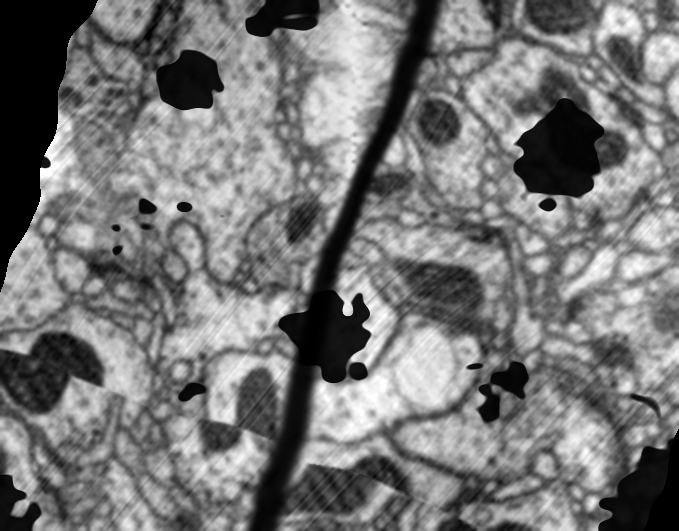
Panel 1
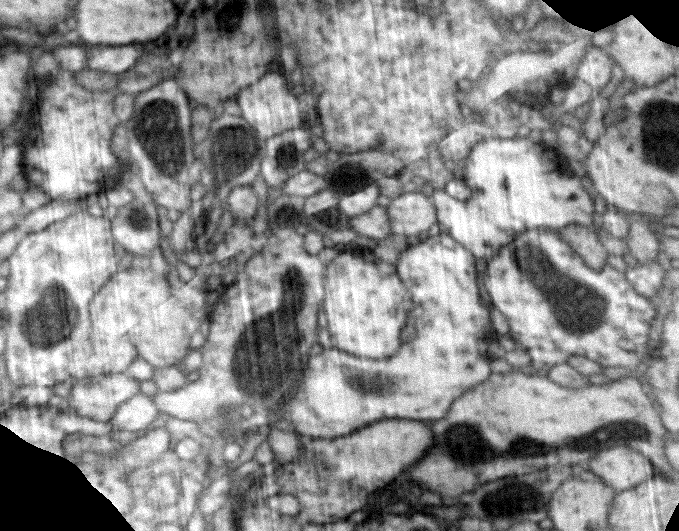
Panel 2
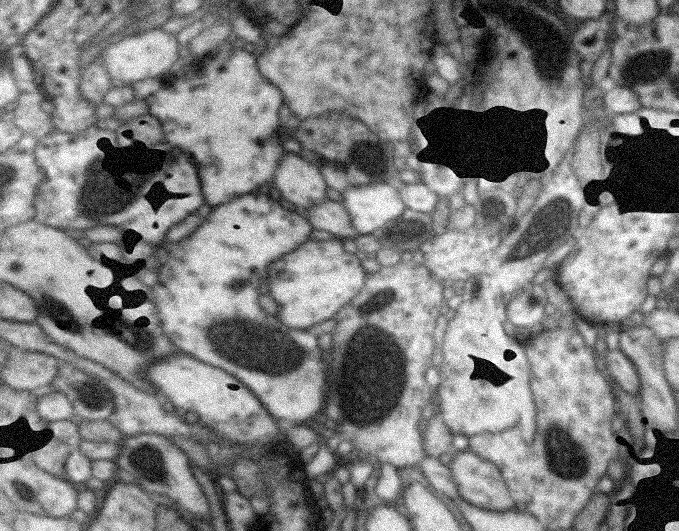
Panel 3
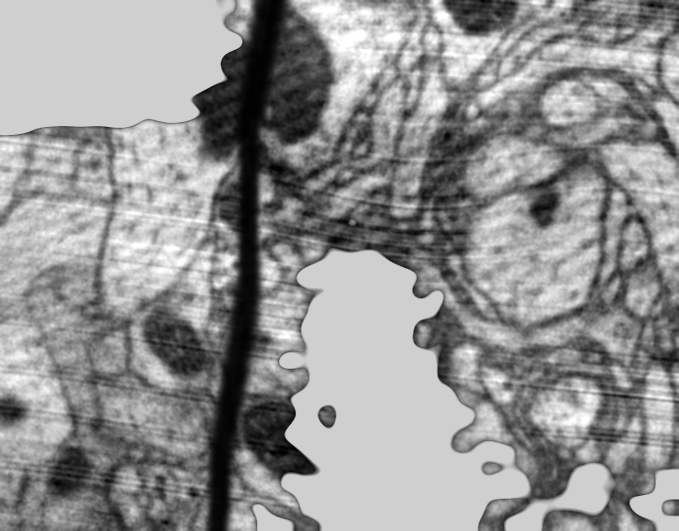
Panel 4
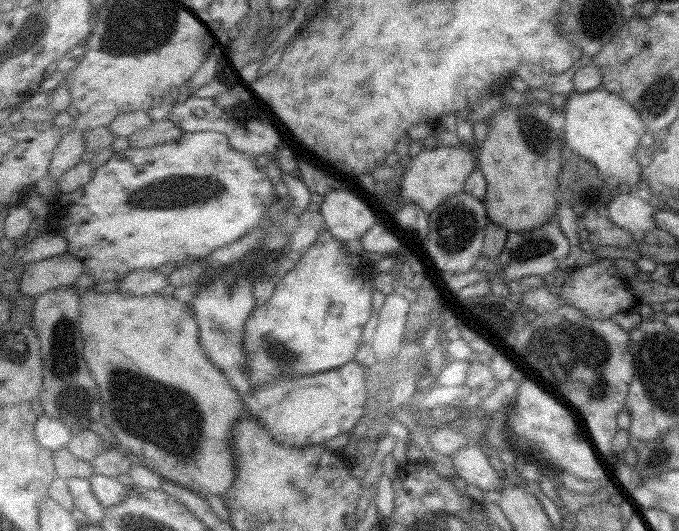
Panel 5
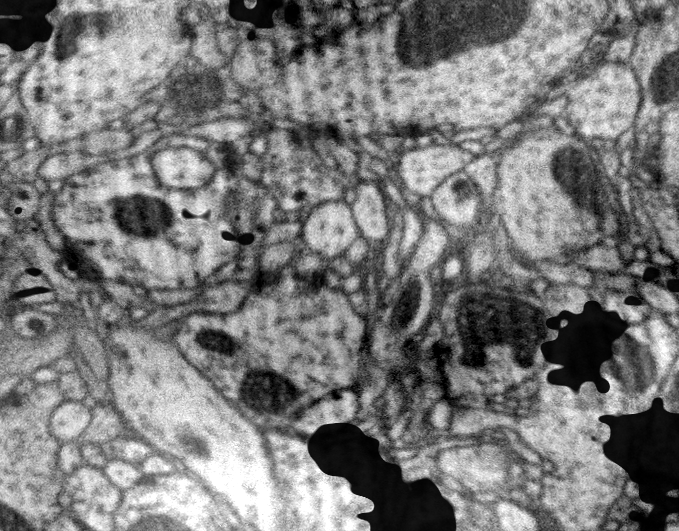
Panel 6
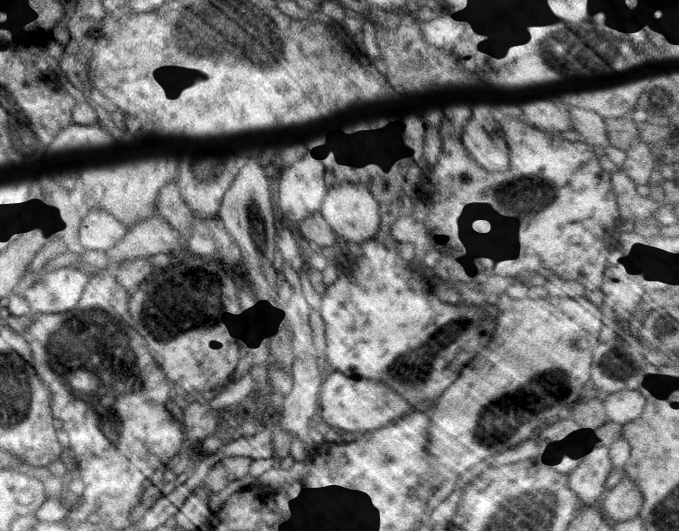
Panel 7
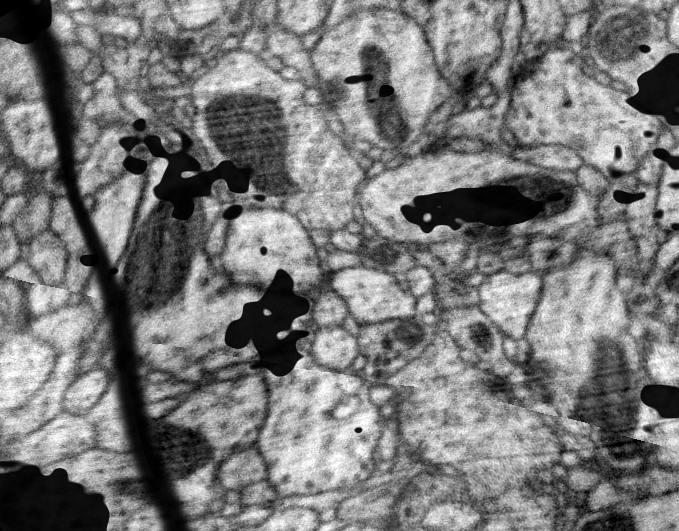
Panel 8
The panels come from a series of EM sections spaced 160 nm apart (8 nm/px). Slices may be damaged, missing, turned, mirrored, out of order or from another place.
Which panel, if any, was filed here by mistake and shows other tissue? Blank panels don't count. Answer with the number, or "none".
4

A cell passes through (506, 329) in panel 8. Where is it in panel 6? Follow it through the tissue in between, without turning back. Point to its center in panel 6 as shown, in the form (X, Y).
(423, 169)

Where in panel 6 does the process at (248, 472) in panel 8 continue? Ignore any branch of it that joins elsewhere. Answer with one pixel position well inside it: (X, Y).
(102, 142)

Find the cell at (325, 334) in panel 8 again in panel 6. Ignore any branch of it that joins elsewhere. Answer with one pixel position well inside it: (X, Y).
(333, 227)

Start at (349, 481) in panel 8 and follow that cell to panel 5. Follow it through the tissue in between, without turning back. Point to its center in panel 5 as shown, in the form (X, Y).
(249, 134)

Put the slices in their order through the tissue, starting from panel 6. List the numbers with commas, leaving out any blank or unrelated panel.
6, 7, 5, 1, 2, 3, 8

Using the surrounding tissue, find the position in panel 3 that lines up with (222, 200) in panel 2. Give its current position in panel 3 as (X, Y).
(471, 240)

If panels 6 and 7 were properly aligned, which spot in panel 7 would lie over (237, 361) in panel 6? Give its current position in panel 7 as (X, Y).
(442, 349)

